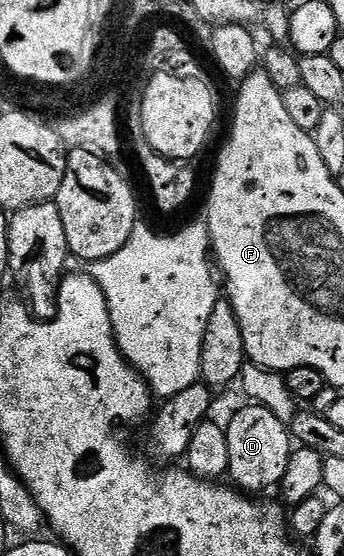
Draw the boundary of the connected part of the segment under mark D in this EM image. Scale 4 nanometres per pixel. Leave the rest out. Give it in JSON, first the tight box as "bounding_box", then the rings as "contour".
{"bounding_box":[225,403,292,495],"contour":[[[246,403],[246,406],[225,426],[228,435],[229,480],[239,490],[250,495],[262,495],[265,489],[281,486],[288,470],[292,452],[292,433],[288,425],[265,405]]]}

